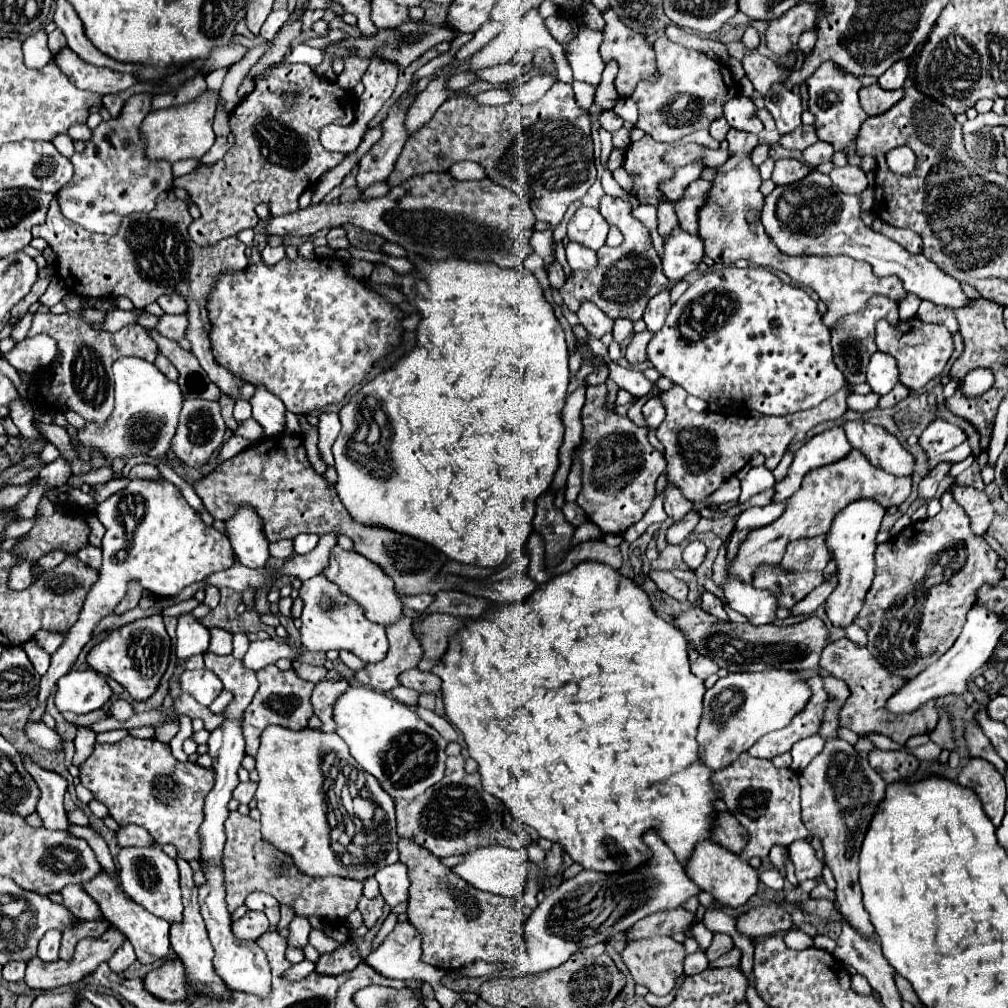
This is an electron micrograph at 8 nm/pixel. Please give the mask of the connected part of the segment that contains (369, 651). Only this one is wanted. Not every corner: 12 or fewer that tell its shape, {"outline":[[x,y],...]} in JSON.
{"outline":[[325,576],[299,588],[301,648],[387,654],[385,628]]}

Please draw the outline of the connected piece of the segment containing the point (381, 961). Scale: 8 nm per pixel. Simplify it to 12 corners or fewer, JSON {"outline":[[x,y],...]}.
{"outline":[[397,924],[363,962],[393,980],[439,986],[445,970],[421,960],[421,938]]}

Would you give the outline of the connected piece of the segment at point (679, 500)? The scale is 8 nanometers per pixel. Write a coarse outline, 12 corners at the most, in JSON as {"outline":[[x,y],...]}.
{"outline":[[667,488],[665,512],[675,522],[693,508],[677,490]]}

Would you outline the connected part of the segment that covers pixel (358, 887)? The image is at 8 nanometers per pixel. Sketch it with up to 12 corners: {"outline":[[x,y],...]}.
{"outline":[[229,812],[225,902],[267,892],[295,916],[343,924],[359,880],[307,876],[261,836]]}

